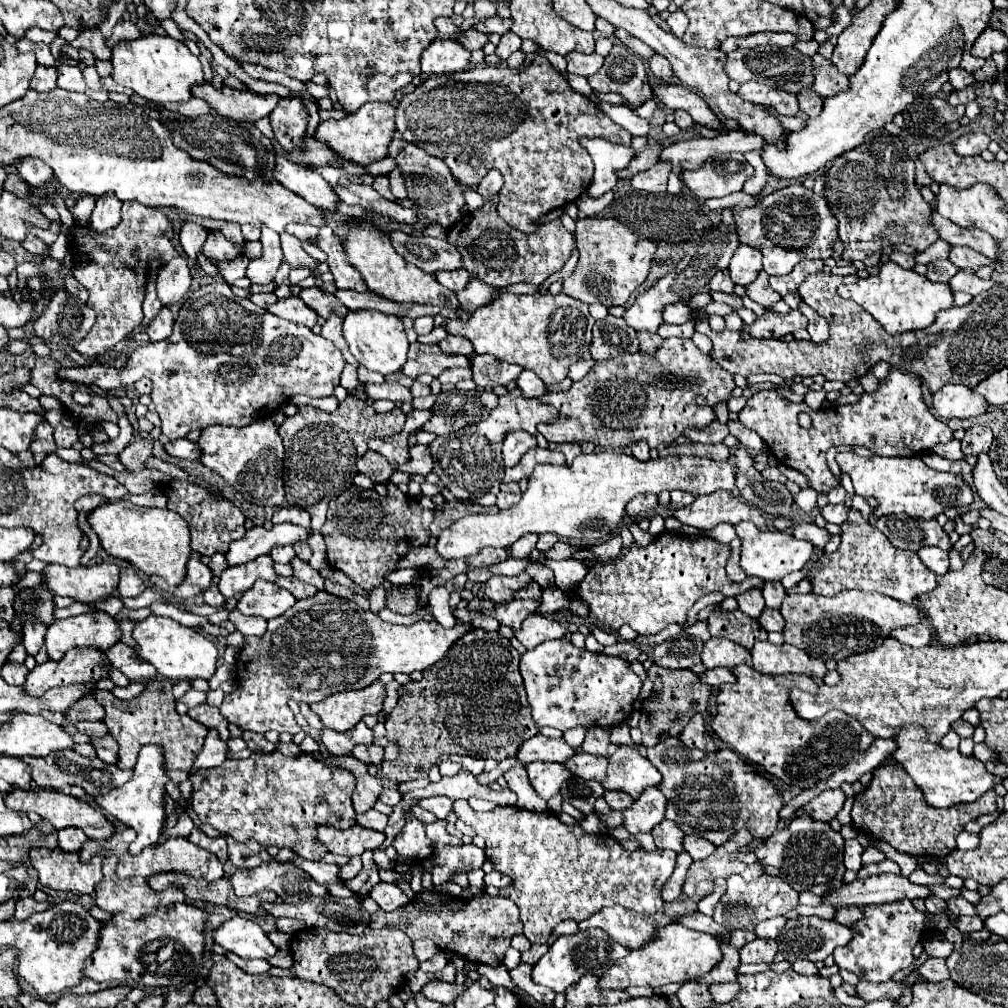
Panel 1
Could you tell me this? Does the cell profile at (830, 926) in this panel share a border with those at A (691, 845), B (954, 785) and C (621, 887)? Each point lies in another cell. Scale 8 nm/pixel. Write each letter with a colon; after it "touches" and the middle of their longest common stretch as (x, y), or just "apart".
A: apart
B: apart
C: apart

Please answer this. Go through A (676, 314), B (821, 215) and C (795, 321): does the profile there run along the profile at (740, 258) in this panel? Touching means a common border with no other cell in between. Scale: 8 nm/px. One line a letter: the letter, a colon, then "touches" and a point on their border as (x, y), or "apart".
A: apart
B: touches (758, 251)
C: apart

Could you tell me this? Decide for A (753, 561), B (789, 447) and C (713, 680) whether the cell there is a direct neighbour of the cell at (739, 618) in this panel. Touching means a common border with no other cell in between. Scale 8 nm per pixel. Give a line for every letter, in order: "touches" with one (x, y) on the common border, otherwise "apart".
A: apart
B: apart
C: apart

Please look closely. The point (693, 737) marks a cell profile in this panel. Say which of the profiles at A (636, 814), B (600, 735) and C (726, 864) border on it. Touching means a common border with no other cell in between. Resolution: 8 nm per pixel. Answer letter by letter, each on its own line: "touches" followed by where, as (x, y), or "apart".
A: apart
B: apart
C: apart

